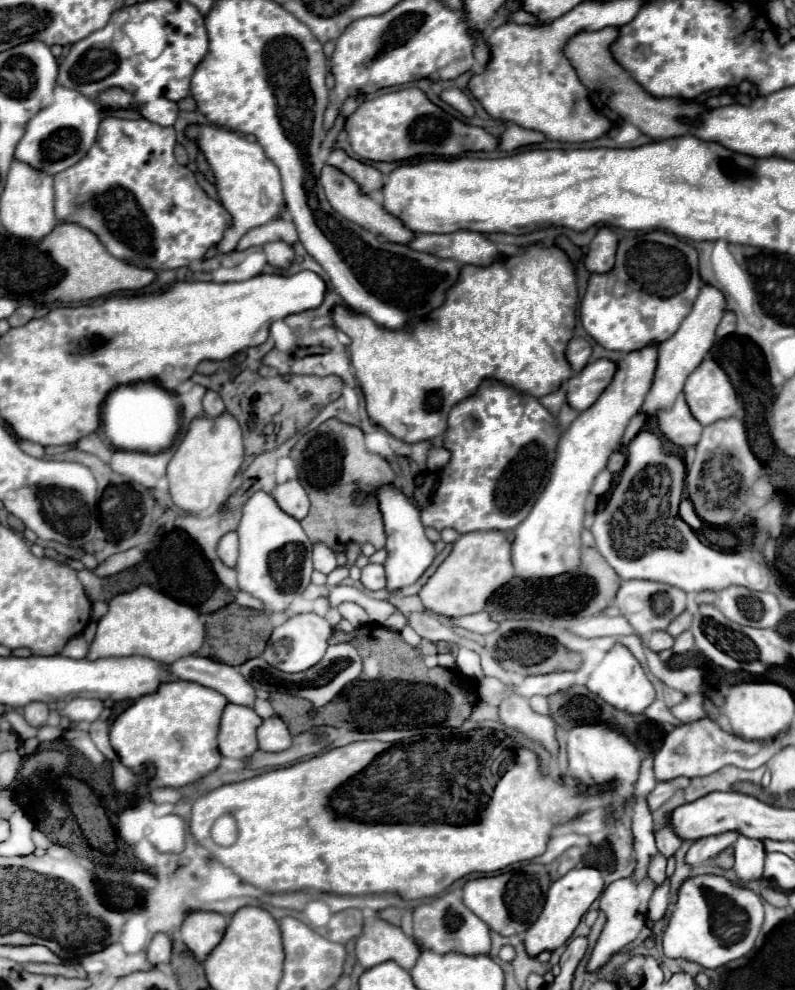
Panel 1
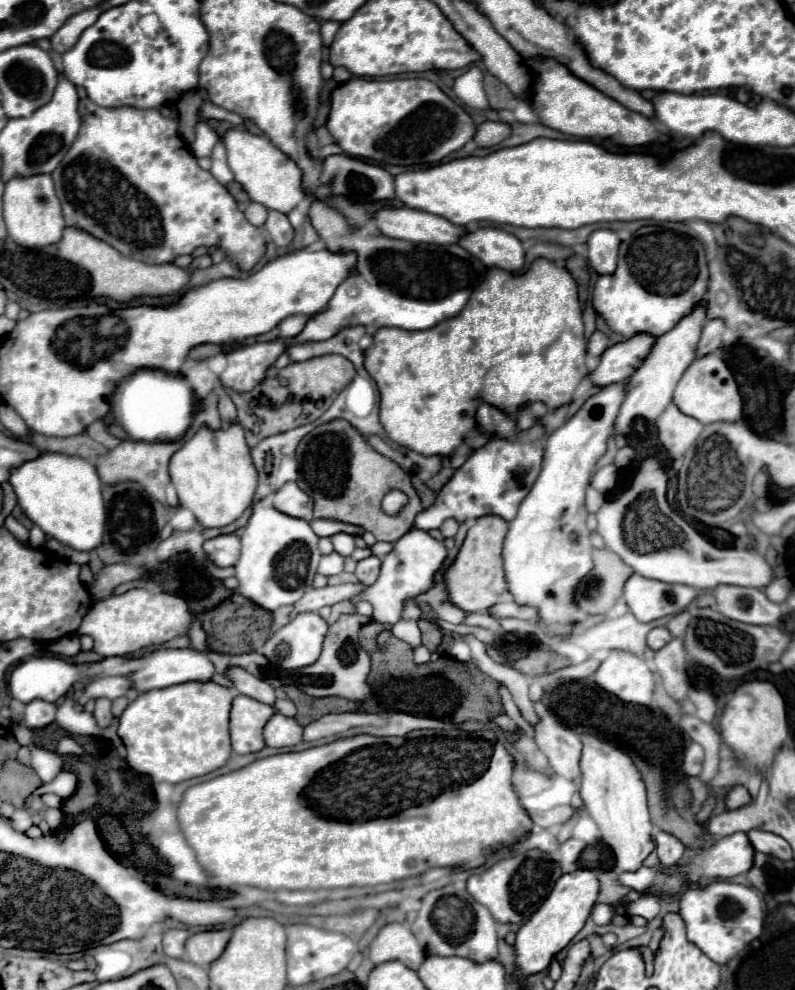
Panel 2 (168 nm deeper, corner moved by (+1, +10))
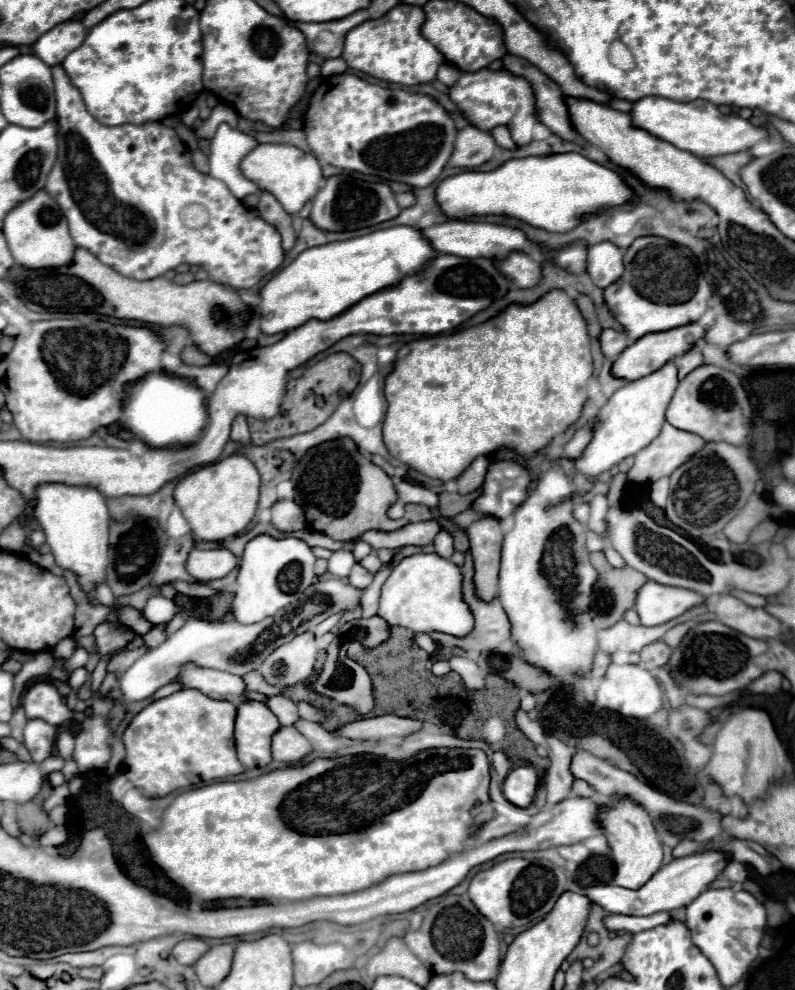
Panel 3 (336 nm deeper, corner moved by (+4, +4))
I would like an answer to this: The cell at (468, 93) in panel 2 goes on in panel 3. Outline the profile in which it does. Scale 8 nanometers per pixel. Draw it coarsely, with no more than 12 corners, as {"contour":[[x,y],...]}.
{"contour":[[495,126],[491,136],[499,148],[513,150],[513,142],[507,126]]}

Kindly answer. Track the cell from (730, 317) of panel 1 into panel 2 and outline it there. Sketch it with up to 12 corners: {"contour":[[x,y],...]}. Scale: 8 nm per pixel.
{"contour":[[708,320],[702,328],[696,356],[724,346],[726,326]]}

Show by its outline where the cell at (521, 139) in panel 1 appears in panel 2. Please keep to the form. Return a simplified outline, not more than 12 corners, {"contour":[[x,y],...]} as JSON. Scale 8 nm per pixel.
{"contour":[[482,122],[474,142],[480,148],[500,144],[510,136],[504,122]]}

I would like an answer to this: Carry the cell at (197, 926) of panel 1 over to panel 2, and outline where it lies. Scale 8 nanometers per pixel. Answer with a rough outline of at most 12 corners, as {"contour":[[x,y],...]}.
{"contour":[[230,930],[192,934],[186,958],[196,966],[222,956]]}

